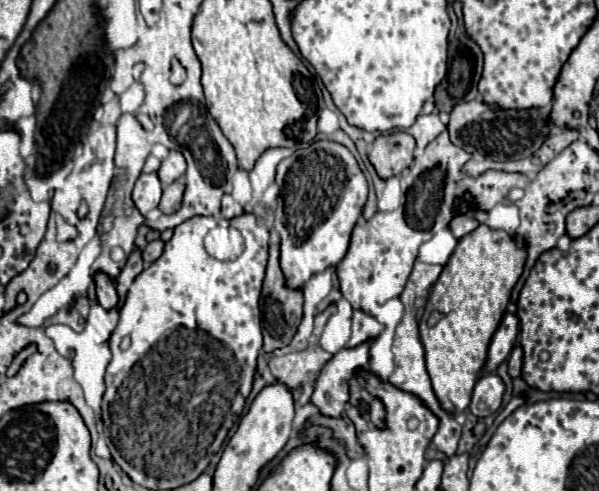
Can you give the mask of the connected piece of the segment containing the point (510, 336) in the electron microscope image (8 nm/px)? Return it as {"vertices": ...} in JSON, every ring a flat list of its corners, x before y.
{"vertices":[[506,312,502,324,498,326,492,342,490,342,490,348,488,348,488,360,486,360,486,366,484,370,496,370,500,362,504,362,516,340,518,340,518,332,520,332,520,322,518,322,518,316,512,314,512,312]]}

